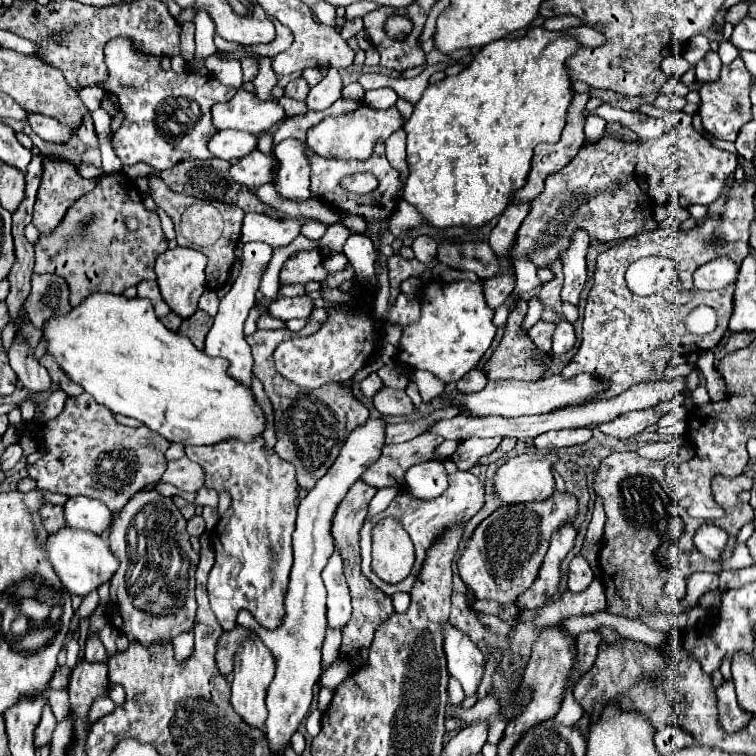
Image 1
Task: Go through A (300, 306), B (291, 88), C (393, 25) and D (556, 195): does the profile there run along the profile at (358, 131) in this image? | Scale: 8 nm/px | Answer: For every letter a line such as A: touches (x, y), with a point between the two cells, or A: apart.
A: apart
B: apart
C: apart
D: apart

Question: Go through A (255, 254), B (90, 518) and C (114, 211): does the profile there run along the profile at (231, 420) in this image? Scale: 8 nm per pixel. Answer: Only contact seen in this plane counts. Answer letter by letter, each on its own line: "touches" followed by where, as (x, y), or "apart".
A: touches (228, 367)
B: apart
C: touches (98, 291)

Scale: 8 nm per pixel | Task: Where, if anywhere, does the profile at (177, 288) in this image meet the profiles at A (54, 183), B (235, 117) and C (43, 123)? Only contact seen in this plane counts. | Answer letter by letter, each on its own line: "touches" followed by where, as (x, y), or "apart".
A: apart
B: apart
C: apart

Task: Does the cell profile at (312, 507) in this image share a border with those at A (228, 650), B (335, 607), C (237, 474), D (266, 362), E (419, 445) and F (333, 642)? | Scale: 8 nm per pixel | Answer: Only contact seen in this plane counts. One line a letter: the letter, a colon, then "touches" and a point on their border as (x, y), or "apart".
A: touches (244, 627)
B: touches (326, 589)
C: touches (287, 586)
D: touches (339, 452)
E: touches (373, 462)
F: touches (321, 650)

